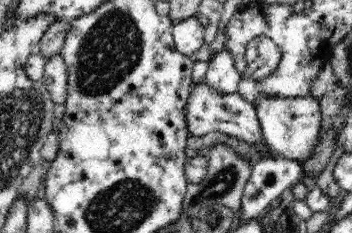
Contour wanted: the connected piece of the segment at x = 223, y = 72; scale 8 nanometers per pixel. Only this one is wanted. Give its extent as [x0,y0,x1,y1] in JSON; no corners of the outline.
[206,47,241,94]

